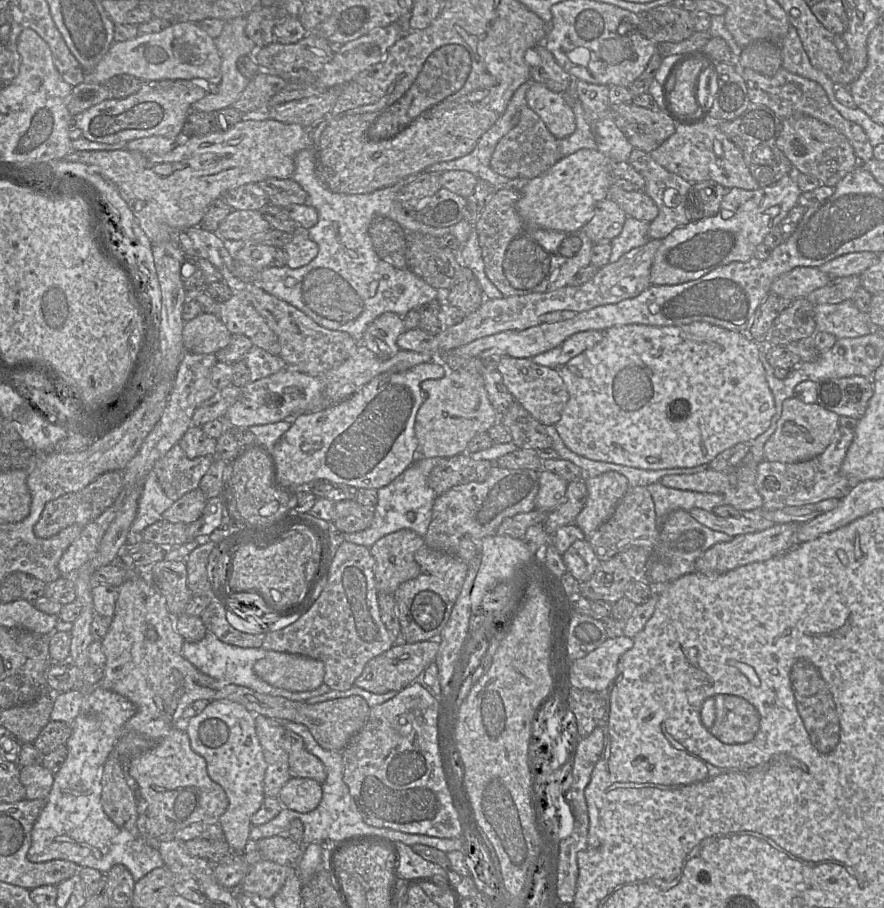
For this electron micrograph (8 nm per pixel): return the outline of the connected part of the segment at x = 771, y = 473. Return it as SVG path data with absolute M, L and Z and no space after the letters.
M839 425L828 447L820 455L803 462L781 463L763 460L756 471L756 488L763 499L763 509L778 510L802 506L831 498L842 498L857 483L841 475L841 465L854 439L854 430Z

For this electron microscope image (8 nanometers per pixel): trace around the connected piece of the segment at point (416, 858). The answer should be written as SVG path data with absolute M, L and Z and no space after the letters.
M397 842L400 853L399 875L407 880L448 878L446 871L433 862L416 854L411 846Z

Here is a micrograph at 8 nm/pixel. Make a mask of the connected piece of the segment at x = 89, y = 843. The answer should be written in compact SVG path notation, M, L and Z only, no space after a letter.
M97 685L90 691L71 690L54 694L54 707L50 715L51 721L66 722L72 726L72 734L66 743L67 758L54 774L54 783L47 797L47 804L32 829L32 843L27 859L33 863L50 860L72 861L80 867L90 867L107 874L116 864L124 865L131 873L134 881L138 881L156 868L164 866L158 849L148 845L141 837L132 836L118 827L105 813L101 803L102 770L128 720L136 713L134 704L120 694Z

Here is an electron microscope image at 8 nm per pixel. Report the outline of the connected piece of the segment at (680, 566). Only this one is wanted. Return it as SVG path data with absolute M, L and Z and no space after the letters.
M644 486L629 487L625 495L617 504L612 516L603 523L598 529L596 529L590 536L586 537L586 540L591 545L596 557L600 562L609 560L613 556L620 552L623 552L631 547L644 547L651 551L656 551L656 561L649 566L649 559L647 564L647 571L645 573L645 580L656 588L661 588L670 582L688 574L694 572L696 561L712 546L729 542L733 537L722 533L713 531L706 526L703 526L694 518L692 518L688 512L684 510L676 510L670 513L658 531L658 519L656 516L655 505L652 496Z

